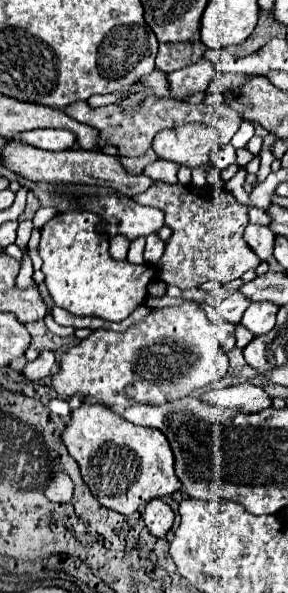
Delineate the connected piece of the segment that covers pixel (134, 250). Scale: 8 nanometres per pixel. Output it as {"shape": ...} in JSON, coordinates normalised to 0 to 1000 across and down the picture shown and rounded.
{"shape":[[[483,400],[451,410],[441,438],[462,445],[497,445],[497,423],[503,417],[503,400]]]}

